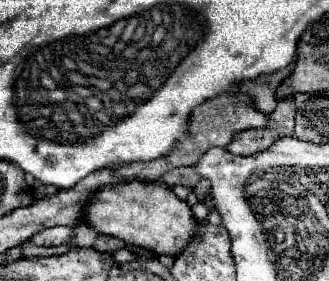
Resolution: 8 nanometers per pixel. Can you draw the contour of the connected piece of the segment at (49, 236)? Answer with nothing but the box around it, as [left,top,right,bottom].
[31,227,75,247]

